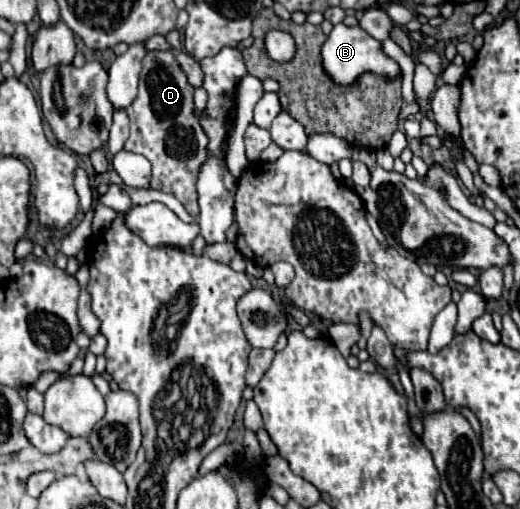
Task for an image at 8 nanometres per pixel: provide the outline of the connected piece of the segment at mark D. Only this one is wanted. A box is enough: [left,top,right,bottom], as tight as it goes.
[125,51,207,217]

